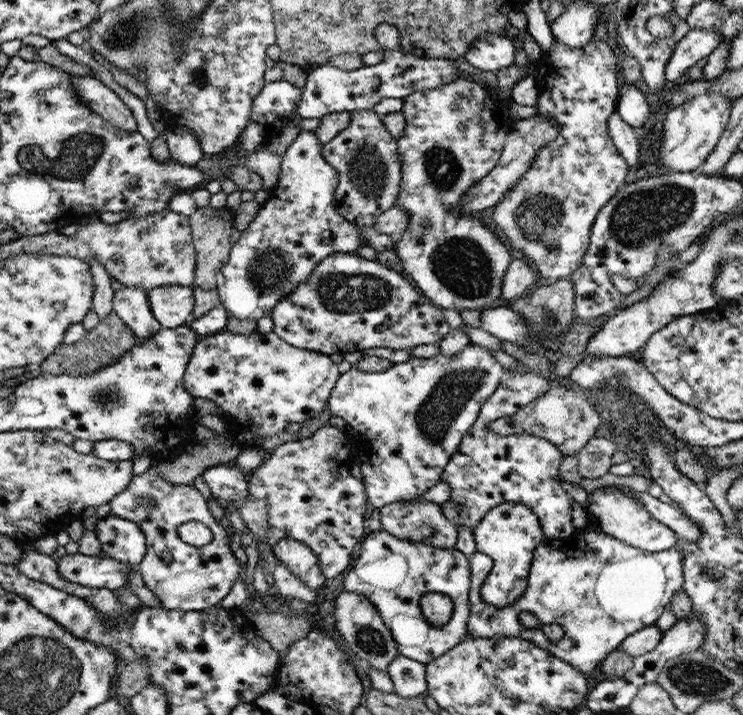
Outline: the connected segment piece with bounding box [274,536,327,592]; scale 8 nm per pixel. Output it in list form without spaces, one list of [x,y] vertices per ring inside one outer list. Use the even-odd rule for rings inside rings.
[[[285,536],[276,543],[274,548],[276,558],[280,559],[288,569],[300,577],[314,592],[326,582],[326,576],[320,570],[320,562],[316,554],[305,544]]]

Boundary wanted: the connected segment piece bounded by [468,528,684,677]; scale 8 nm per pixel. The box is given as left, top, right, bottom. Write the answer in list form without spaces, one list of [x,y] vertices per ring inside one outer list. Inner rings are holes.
[[[583,529],[583,537],[575,532],[567,539],[547,539],[542,546],[536,546],[529,565],[528,580],[523,594],[517,602],[504,608],[491,606],[482,599],[481,586],[488,576],[493,560],[488,555],[476,551],[470,557],[471,587],[469,591],[470,618],[468,618],[469,635],[473,638],[494,638],[495,636],[512,636],[525,638],[547,650],[549,654],[568,662],[575,670],[587,677],[602,665],[607,655],[618,647],[630,634],[655,624],[669,603],[683,590],[684,553],[676,546],[668,550],[649,553],[634,548],[604,534]],[[532,613],[542,625],[557,624],[564,629],[560,640],[549,640],[540,628],[525,628],[519,622],[519,614]]]

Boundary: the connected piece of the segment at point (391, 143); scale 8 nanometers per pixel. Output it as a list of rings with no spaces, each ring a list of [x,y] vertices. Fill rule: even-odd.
[[[372,109],[351,112],[348,127],[322,146],[321,154],[339,175],[332,205],[342,217],[357,226],[374,227],[376,218],[396,205],[403,174],[397,139]]]

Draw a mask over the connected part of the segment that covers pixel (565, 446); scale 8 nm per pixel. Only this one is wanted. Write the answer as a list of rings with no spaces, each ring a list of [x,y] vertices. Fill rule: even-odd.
[[[553,384],[543,396],[536,398],[536,401],[530,402],[513,415],[495,420],[489,426],[492,432],[506,437],[518,433],[544,438],[552,442],[562,456],[571,456],[594,437],[601,424],[602,417],[587,395],[579,393],[572,387]]]

